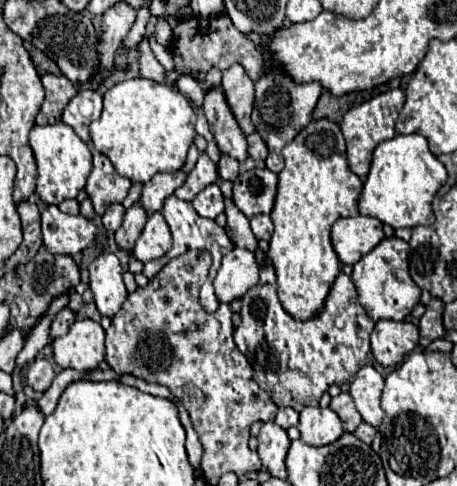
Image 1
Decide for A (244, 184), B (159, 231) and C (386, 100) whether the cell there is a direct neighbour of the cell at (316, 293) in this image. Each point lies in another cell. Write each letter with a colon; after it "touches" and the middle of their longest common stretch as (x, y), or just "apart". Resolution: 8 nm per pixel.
A: touches (275, 194)
B: apart
C: touches (346, 155)

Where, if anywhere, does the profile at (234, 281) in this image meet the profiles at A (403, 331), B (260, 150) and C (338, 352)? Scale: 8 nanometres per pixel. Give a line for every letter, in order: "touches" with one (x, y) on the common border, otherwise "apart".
A: apart
B: apart
C: touches (255, 283)

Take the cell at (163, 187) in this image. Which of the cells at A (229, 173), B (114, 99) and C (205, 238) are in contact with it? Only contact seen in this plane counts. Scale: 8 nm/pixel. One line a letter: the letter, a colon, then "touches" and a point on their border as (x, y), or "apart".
A: apart
B: touches (163, 172)
C: touches (164, 201)

